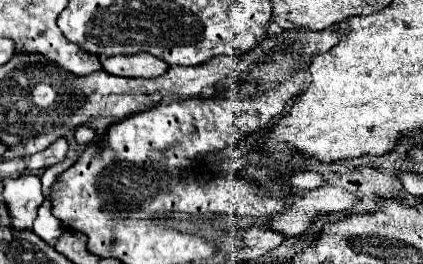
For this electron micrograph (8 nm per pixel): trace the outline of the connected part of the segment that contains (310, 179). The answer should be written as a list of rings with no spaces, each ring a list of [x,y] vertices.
[[[298,172],[294,176],[290,176],[290,184],[294,188],[302,188],[302,190],[314,190],[326,184],[324,176],[318,172]]]

